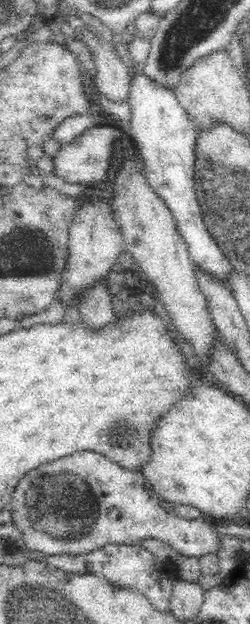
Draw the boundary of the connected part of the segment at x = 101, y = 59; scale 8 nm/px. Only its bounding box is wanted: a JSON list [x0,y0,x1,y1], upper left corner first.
[80,30,133,104]

